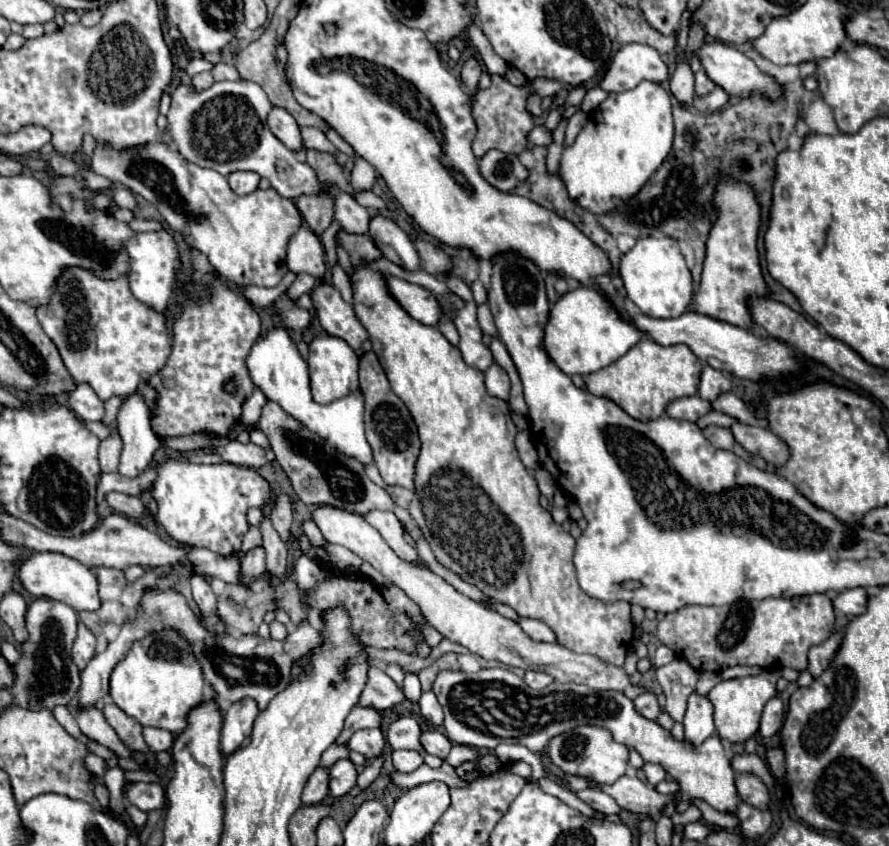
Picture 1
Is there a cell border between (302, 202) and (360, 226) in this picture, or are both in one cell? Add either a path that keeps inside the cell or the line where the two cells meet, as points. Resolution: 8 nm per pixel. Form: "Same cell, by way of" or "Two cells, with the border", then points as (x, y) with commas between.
Two cells, with the border (328, 186), (329, 191), (332, 193), (336, 201), (334, 206), (335, 219)

